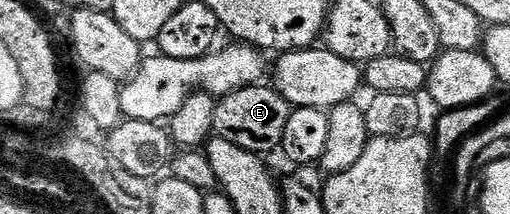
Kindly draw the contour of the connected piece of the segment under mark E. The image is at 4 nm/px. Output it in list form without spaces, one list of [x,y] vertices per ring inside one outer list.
[[[264,83],[251,84],[248,88],[228,92],[216,101],[212,131],[243,150],[258,154],[278,151],[290,111],[291,105],[278,94],[276,88]]]

